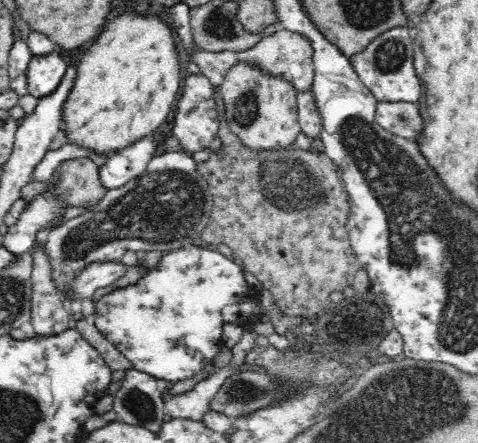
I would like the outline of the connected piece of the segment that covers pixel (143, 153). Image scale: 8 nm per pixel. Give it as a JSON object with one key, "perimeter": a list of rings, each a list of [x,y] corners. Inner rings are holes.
{"perimeter":[[[154,135],[146,136],[122,151],[114,152],[99,166],[100,184],[106,190],[116,190],[140,176],[148,167],[149,162],[158,151],[159,138]]]}

